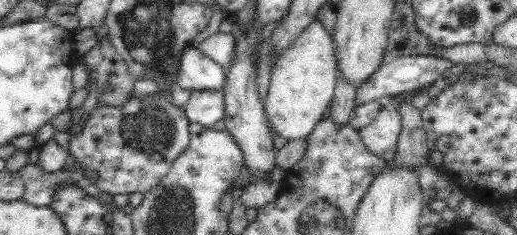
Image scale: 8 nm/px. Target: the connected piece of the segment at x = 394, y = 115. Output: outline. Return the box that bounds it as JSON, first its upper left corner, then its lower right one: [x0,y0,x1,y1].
[358,98,401,162]

